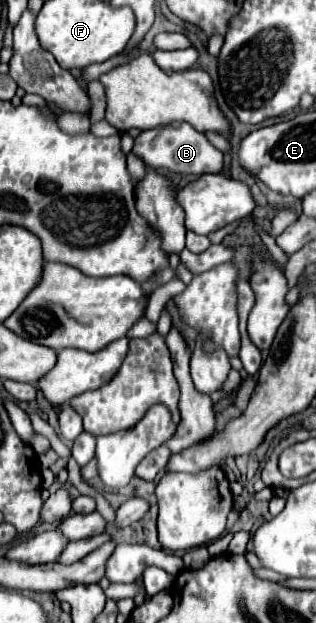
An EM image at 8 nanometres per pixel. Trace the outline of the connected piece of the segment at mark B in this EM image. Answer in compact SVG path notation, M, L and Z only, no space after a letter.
M175 122L169 124L165 128L153 128L153 130L145 130L143 134L139 134L135 138L133 150L131 150L137 158L143 160L145 166L151 168L165 168L169 172L175 174L217 174L223 170L223 152L219 152L207 138L205 134L197 132L191 124L187 122Z

